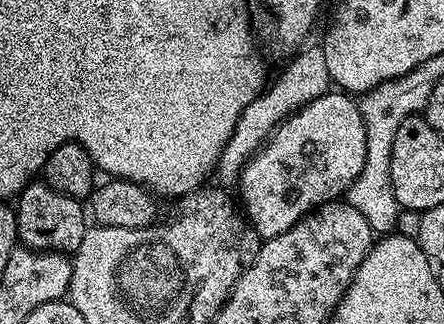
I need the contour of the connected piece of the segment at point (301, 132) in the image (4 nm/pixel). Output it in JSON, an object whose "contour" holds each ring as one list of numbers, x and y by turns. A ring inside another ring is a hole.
{"contour":[[345,92,326,93,283,119,265,145,247,160,236,185,237,192,242,193,245,217,258,237,265,240,280,236,317,206,341,199,364,168,365,150,366,129,362,113,358,102]]}

